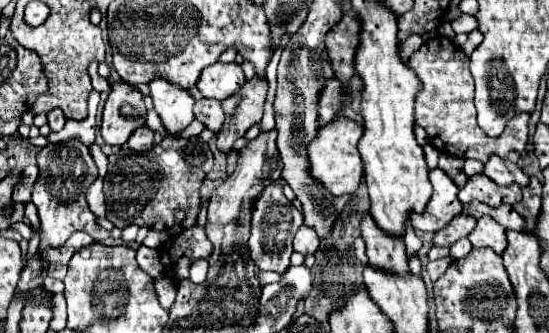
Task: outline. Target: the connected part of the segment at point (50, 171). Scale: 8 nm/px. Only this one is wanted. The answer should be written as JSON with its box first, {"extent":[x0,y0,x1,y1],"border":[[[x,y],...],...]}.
{"extent":[33,139,109,251],"border":[[[71,139],[67,143],[61,145],[45,145],[39,155],[37,155],[37,165],[39,165],[39,179],[33,187],[33,203],[37,205],[39,211],[39,219],[41,219],[41,251],[45,247],[61,247],[75,231],[85,231],[89,233],[95,241],[103,241],[109,237],[109,231],[105,231],[103,227],[99,227],[95,223],[95,215],[89,211],[89,205],[85,201],[85,193],[91,185],[91,181],[97,177],[97,165],[89,153],[89,147],[83,145],[77,139]]]}

